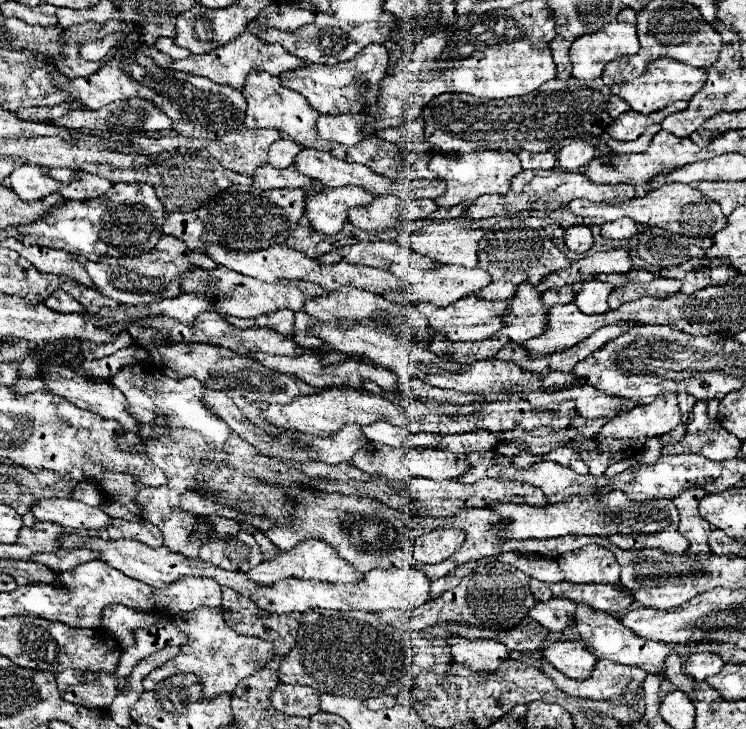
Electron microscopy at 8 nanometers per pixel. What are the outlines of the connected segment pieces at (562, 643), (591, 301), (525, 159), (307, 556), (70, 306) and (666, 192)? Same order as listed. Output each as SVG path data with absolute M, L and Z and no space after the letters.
M549 640L539 652L559 672L575 680L587 678L597 662L597 658L585 650L581 640Z
M583 284L581 290L575 294L575 304L583 314L597 314L597 310L609 310L607 306L607 298L611 294L613 286L607 284Z
M521 150L517 152L519 160L521 160L521 168L523 170L551 170L557 162L557 156L553 156L549 150L547 152L527 152Z
M303 540L299 542L295 548L291 548L289 552L277 550L275 558L271 560L263 560L261 564L257 564L255 568L251 568L251 572L247 572L247 576L263 586L269 586L277 580L283 578L303 578L303 580L325 580L325 582L357 582L361 580L361 572L357 572L355 568L351 568L351 564L347 564L343 558L339 558L339 554L329 546L323 544L323 540Z
M63 290L53 292L53 296L47 298L45 302L47 302L47 308L55 308L57 312L77 312L75 310L75 300Z
M663 184L663 186L647 192L641 198L637 196L633 200L625 200L621 204L601 204L603 220L611 222L617 218L625 218L625 216L639 224L659 226L659 228L667 228L671 232L695 236L695 238L713 236L715 232L719 232L725 226L725 216L721 214L719 206L713 200L705 198L697 188L693 188L689 184Z

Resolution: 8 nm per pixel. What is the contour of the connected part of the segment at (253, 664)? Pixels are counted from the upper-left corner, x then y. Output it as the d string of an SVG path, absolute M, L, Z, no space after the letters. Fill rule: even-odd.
M197 608L195 612L183 612L183 616L175 616L173 624L177 630L181 630L187 640L181 646L179 654L169 660L165 666L153 670L145 680L143 688L153 690L157 682L175 676L175 674L185 674L185 672L195 672L199 680L203 682L205 696L217 696L221 692L233 692L237 682L243 680L245 676L251 676L263 664L267 664L273 658L273 644L267 640L259 640L257 636L243 636L237 634L227 622L223 620L223 610L221 608Z

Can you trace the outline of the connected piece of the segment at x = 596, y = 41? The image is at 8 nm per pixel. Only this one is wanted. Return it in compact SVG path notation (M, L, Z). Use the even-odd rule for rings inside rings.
M623 8L623 12L619 12L619 16L603 26L599 32L581 36L579 40L575 40L571 44L571 62L573 62L573 76L579 80L595 80L603 74L603 68L607 62L611 62L617 56L625 56L625 54L637 54L639 50L639 40L635 34L635 10L631 8Z

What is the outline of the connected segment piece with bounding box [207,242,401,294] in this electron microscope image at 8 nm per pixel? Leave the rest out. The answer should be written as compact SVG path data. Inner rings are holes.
M207 244L207 254L217 262L217 264L223 264L235 272L241 272L241 274L247 274L251 278L257 278L257 280L265 280L265 282L275 282L275 280L307 280L307 282L315 282L315 284L321 284L323 288L327 290L337 290L345 284L349 286L355 286L355 288L363 288L363 290L369 290L373 294L379 294L381 290L397 290L401 288L401 282L387 270L381 270L381 268L365 268L365 266L355 266L355 264L345 264L345 262L339 262L339 264L321 264L313 258L307 258L303 252L297 252L285 244L273 244L271 248L265 248L265 250L259 250L259 252L235 252L235 250L229 250L225 248L223 244Z

